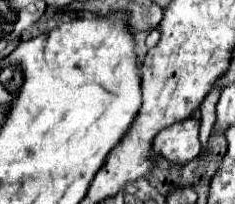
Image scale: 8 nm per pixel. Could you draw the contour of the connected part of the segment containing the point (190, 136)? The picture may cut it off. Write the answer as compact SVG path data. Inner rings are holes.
M188 118L182 124L172 124L164 128L154 140L154 152L162 158L168 158L174 164L186 164L192 160L192 152L200 152L200 122L196 118Z

